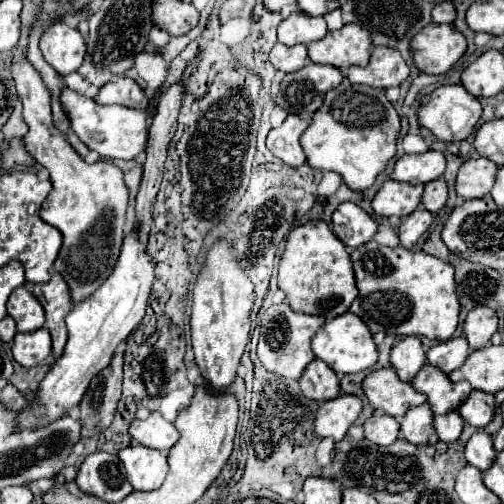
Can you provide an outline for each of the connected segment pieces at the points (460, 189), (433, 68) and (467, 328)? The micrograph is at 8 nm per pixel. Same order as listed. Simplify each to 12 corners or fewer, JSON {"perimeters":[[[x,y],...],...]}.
{"perimeters":[[[485,157],[467,159],[457,173],[461,199],[491,191],[497,165]],[[429,23],[411,39],[415,67],[447,73],[467,41],[453,25]],[[475,307],[463,323],[471,349],[481,349],[497,331],[497,315]]]}

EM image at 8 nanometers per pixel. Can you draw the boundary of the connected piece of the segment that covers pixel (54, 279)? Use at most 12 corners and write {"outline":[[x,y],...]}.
{"outline":[[63,277],[33,285],[53,337],[53,357],[67,343],[65,317],[73,309]]}

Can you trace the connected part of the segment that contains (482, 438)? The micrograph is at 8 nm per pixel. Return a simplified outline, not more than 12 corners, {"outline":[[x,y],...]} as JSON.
{"outline":[[473,433],[465,445],[467,463],[487,471],[497,457],[491,437]]}

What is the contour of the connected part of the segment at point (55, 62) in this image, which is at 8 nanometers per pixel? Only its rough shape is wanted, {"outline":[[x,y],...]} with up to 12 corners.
{"outline":[[59,21],[41,37],[39,49],[59,73],[77,71],[85,41]]}

